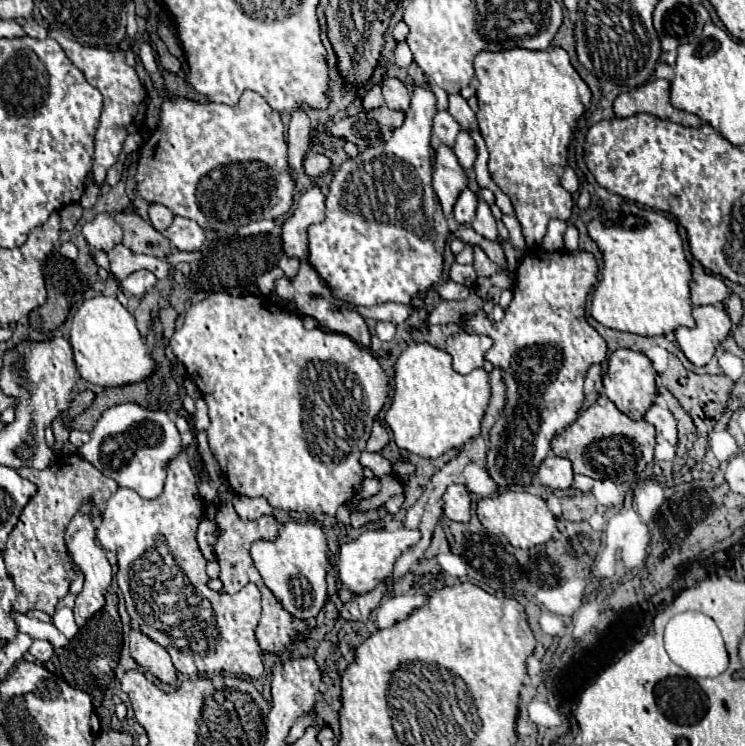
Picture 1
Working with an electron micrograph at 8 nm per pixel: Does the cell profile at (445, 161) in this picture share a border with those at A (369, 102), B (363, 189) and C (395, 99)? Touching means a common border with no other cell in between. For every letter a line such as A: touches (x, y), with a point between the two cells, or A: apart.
A: apart
B: touches (437, 196)
C: apart

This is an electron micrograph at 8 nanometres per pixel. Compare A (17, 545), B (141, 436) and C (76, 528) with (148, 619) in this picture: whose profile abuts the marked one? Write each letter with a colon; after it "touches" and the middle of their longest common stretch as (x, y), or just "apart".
A: touches (105, 504)
B: touches (164, 483)
C: touches (96, 539)

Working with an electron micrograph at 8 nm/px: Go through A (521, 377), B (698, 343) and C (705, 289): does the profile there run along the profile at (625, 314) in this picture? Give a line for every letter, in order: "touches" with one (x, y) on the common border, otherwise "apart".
A: touches (597, 281)
B: touches (689, 326)
C: touches (690, 294)

